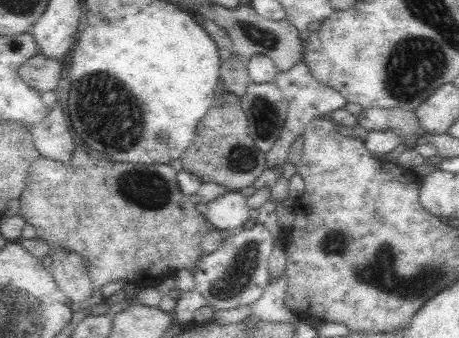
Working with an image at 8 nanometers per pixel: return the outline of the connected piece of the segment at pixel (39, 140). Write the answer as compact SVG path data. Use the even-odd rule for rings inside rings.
M56 105L50 113L42 119L42 123L30 127L34 133L34 145L40 151L40 157L68 163L74 155L74 139L70 135L70 127L66 123L64 113Z

